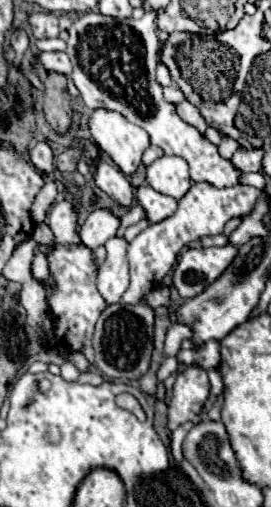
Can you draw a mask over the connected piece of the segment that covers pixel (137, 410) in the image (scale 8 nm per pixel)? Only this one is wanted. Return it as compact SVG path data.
M118 394L118 396L116 396L116 404L118 404L120 408L132 412L138 420L144 420L144 418L146 418L146 416L144 416L144 410L142 410L140 404L138 404L138 400L136 400L134 396L130 396L130 394Z

